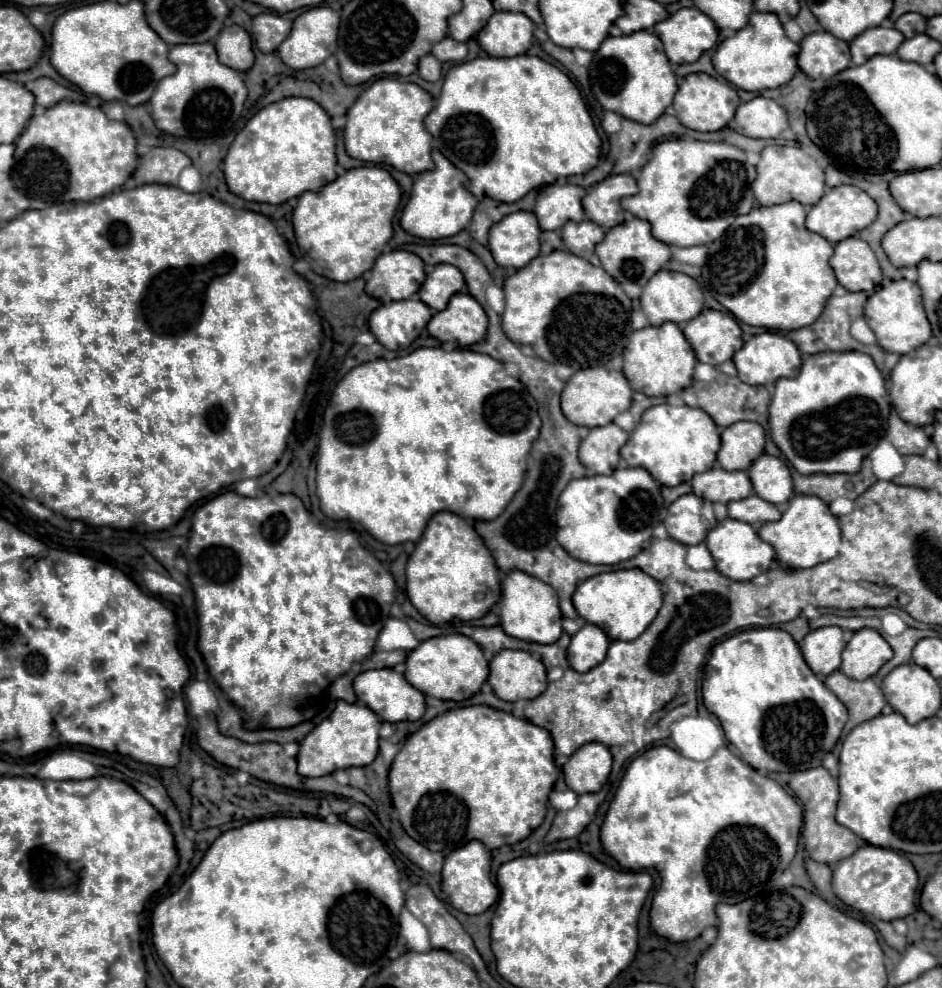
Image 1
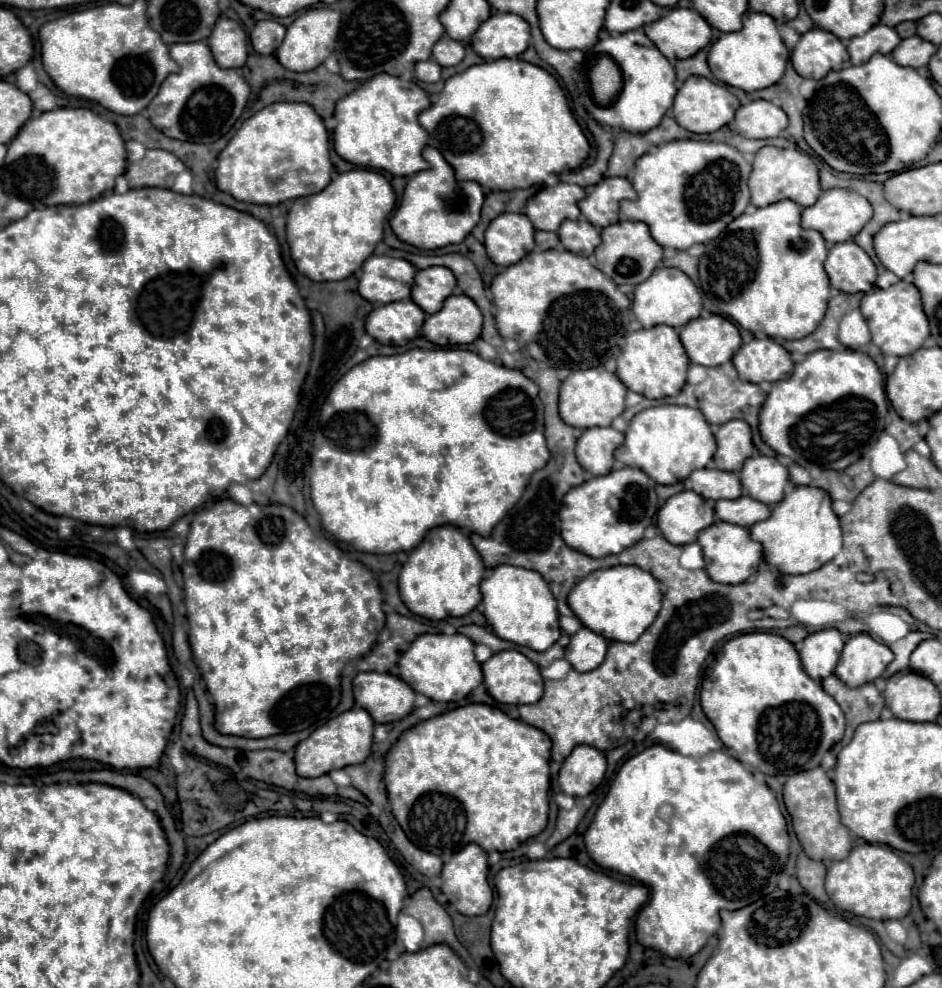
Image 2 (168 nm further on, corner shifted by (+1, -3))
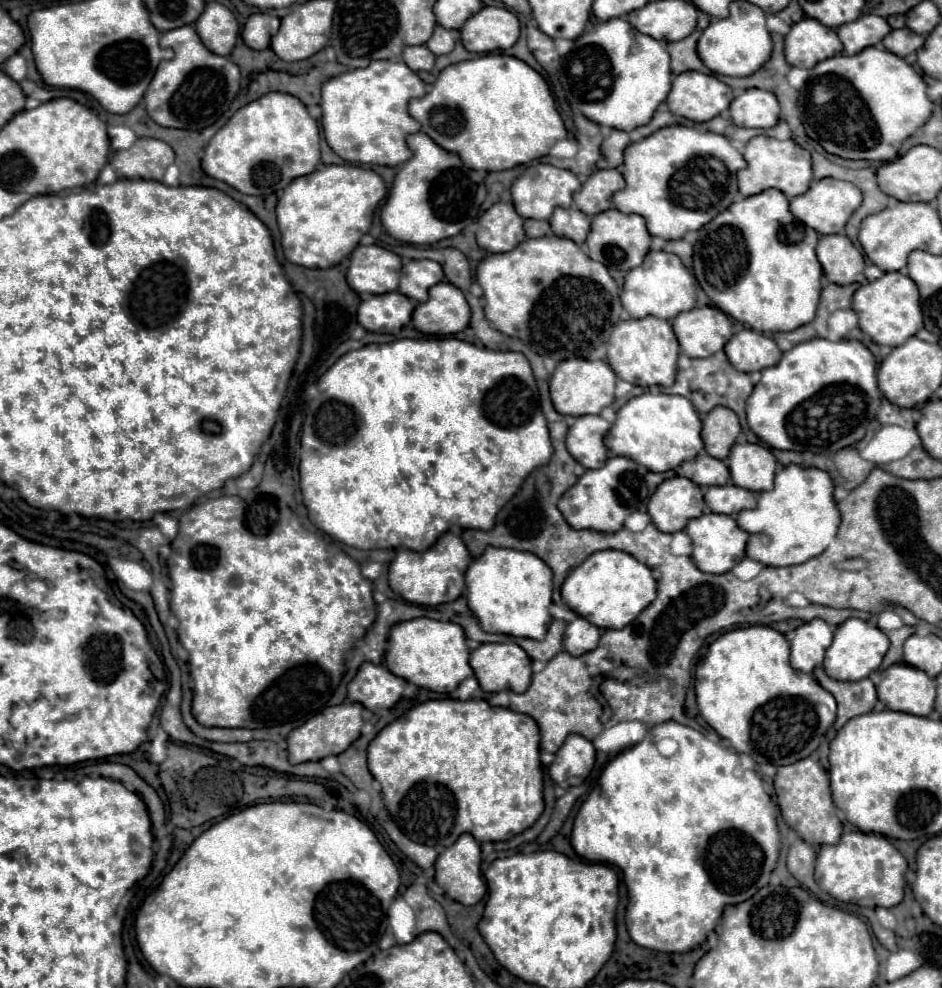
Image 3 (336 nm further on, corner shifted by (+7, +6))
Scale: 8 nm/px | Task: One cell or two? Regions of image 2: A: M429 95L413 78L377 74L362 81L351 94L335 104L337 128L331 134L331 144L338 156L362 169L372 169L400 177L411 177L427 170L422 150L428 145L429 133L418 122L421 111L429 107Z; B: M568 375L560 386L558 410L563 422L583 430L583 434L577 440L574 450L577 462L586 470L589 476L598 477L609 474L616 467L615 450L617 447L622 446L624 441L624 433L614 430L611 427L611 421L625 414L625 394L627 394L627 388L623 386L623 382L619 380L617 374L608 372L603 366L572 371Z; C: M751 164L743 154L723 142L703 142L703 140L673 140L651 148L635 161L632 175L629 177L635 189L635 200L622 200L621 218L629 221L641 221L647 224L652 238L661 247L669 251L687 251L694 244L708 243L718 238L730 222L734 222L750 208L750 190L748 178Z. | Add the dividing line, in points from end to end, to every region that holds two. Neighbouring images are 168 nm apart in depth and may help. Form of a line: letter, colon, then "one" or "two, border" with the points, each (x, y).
A: one
B: two, border (610, 426), (586, 427), (583, 430)
C: one

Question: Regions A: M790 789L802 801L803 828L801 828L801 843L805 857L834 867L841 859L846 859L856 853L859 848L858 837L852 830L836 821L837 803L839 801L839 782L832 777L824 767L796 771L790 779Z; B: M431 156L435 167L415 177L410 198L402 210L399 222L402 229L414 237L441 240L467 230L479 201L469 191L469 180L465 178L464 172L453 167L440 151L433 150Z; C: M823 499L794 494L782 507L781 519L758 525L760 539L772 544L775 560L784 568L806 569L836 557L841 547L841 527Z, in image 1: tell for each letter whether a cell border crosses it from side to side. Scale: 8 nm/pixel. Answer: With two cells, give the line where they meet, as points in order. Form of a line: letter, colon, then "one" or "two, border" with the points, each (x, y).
A: one
B: one
C: one

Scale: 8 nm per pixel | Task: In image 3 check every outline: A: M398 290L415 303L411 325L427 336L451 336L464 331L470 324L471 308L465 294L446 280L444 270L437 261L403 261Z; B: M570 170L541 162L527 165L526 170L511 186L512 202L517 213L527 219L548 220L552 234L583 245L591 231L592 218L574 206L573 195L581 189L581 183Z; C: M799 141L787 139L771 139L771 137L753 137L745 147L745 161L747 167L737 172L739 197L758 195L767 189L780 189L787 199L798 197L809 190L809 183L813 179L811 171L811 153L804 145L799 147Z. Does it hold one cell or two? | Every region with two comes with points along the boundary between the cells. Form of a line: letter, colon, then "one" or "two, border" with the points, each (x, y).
A: two, border (445, 280), (437, 282), (427, 292), (427, 296), (423, 301), (415, 303)
B: two, border (573, 206), (557, 207), (548, 220)
C: one

